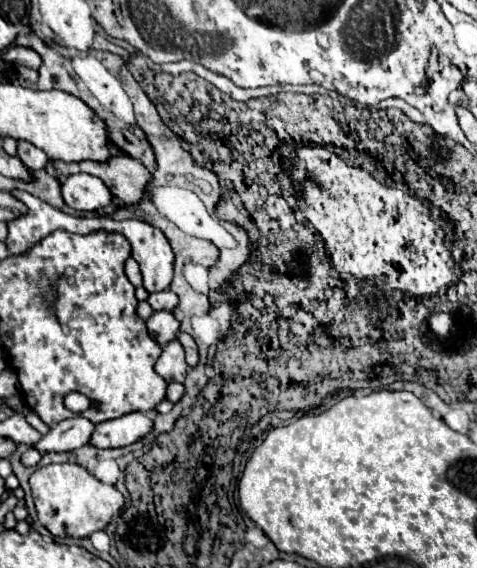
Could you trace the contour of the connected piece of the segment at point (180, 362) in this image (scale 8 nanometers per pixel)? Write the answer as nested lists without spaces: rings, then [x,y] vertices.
[[[171,340],[163,348],[163,354],[159,356],[155,370],[159,376],[163,376],[167,382],[183,382],[187,376],[187,362],[185,362],[185,352],[179,340]]]

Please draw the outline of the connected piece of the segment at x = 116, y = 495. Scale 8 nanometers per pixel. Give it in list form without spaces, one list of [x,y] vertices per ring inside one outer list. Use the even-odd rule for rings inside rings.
[[[49,464],[37,468],[31,478],[31,494],[37,508],[39,522],[59,538],[87,538],[91,532],[103,530],[111,518],[123,508],[125,500],[123,494],[115,486],[107,486],[93,478],[83,466],[79,464]]]

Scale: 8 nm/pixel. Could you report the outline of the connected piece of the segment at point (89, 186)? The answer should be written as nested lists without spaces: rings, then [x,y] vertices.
[[[71,174],[63,184],[63,198],[75,210],[99,210],[111,204],[111,190],[91,174]]]

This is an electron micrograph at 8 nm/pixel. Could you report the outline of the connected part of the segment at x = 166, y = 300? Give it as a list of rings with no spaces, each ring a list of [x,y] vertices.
[[[161,290],[161,292],[153,292],[149,294],[149,300],[153,310],[173,310],[179,304],[179,298],[175,292],[171,290]]]

